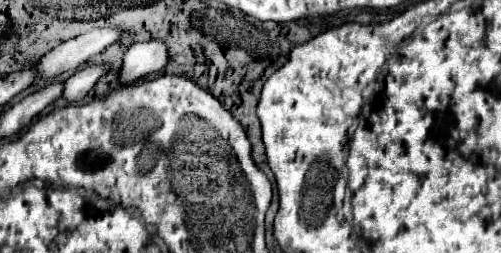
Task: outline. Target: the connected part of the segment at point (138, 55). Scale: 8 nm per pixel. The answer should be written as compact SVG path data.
M162 39L132 43L124 53L124 65L120 69L120 81L132 83L144 75L158 73L170 61L168 47Z

